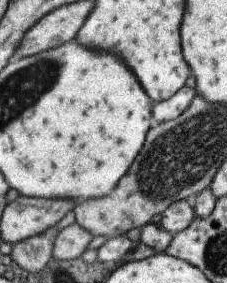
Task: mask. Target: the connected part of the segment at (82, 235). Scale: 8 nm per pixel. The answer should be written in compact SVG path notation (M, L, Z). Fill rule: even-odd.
M76 223L70 224L56 234L52 244L51 259L62 261L76 259L87 249L91 239L90 231L84 231Z

